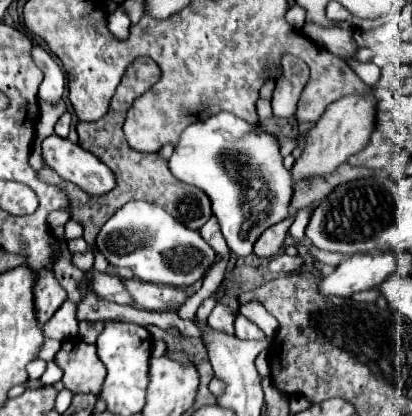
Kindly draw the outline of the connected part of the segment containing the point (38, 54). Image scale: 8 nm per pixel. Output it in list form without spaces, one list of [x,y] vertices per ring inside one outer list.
[[[41,46],[33,48],[33,60],[37,62],[37,66],[45,74],[45,78],[41,82],[41,88],[39,88],[39,98],[47,100],[51,104],[61,102],[63,100],[63,92],[65,92],[63,70],[55,62],[55,58],[45,48],[41,48]]]

